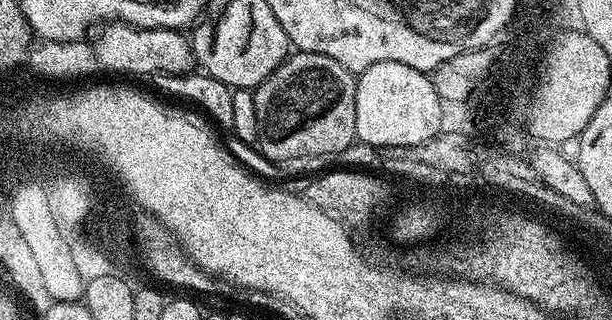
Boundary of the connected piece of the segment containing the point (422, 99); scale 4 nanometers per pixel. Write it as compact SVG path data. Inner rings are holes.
M378 62L365 72L359 73L356 82L356 138L364 144L372 144L376 149L398 146L414 146L415 143L426 142L440 131L439 109L440 99L434 90L431 79L425 73L414 70L410 66L402 66L402 62Z

